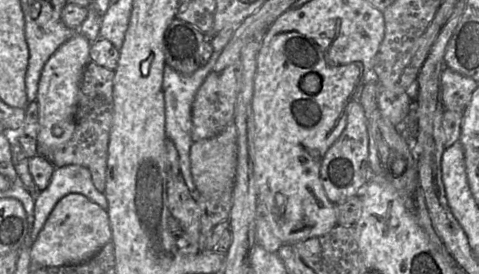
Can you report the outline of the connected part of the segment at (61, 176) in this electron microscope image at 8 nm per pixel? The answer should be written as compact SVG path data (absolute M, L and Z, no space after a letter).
M78 165L56 168L47 188L35 197L34 222L23 246L32 246L57 202L69 194L83 195L104 210L108 208L104 193L94 187L87 168Z

